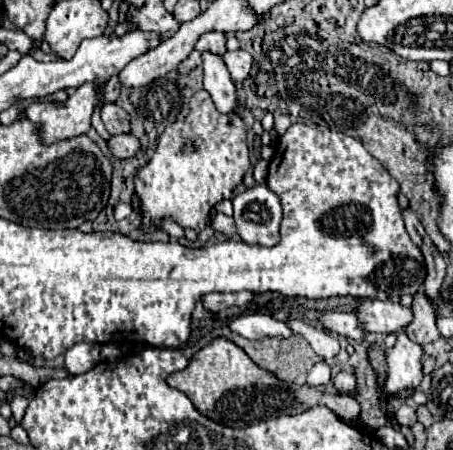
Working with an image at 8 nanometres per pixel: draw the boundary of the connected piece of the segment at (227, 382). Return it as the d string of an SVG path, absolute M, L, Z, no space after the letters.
M217 337L209 345L199 349L189 359L189 365L183 371L171 373L167 377L167 383L183 391L193 401L199 413L227 427L247 427L251 423L281 415L297 415L315 405L327 405L343 421L357 419L361 411L359 403L351 395L327 393L311 385L289 385L281 383L277 377L273 385L273 375L269 371L257 367L249 359L249 355L241 351L241 347L223 337Z

